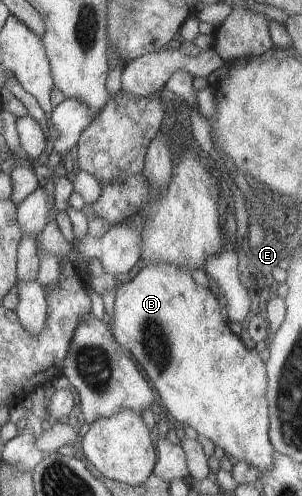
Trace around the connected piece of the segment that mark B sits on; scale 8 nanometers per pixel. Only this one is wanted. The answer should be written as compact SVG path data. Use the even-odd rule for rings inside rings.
M164 262L142 264L135 277L129 280L126 283L121 280L115 289L114 328L110 331L116 343L128 349L134 361L140 363L152 387L156 388L164 417L192 427L197 434L210 439L231 461L248 462L260 475L270 471L274 449L268 439L265 363L256 350L246 349L240 338L230 332L228 321L220 315L218 297L195 283L188 270Z

